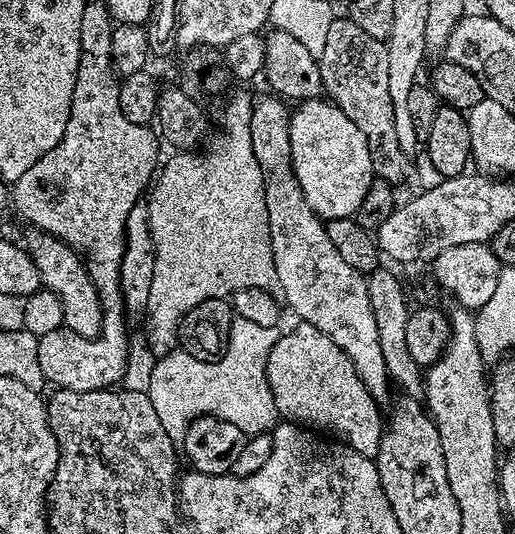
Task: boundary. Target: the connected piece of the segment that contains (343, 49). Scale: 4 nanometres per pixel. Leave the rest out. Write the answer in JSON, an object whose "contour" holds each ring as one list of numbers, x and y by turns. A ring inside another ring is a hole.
{"contour":[[336,18,328,28,324,54,317,57,325,95,366,136,377,179,398,186,406,176,407,153,397,142,394,106,389,93,389,50,381,40,372,38,349,18]]}

